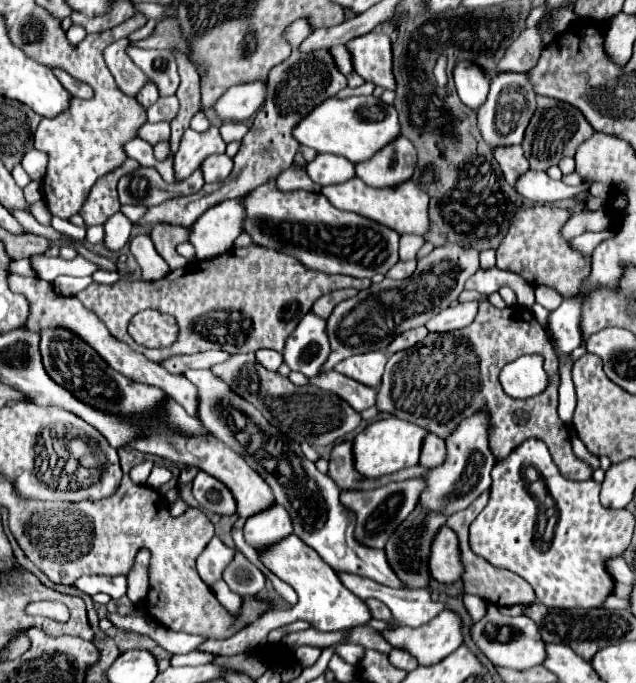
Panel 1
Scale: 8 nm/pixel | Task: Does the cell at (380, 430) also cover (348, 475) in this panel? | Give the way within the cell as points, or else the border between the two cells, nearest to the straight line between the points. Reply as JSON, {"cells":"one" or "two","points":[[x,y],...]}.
{"cells":"two","points":[[353,442],[354,464],[362,476],[377,478],[386,474],[393,474],[407,467],[419,465]]}

